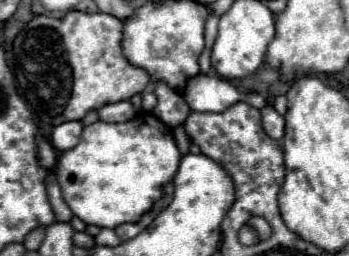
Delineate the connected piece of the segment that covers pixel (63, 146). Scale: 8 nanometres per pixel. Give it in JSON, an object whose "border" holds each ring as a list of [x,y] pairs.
{"border":[[[70,121],[70,123],[62,123],[58,127],[54,127],[52,135],[50,135],[50,141],[54,145],[56,151],[68,151],[72,149],[78,139],[80,139],[80,133],[82,133],[82,123],[80,121]]]}

